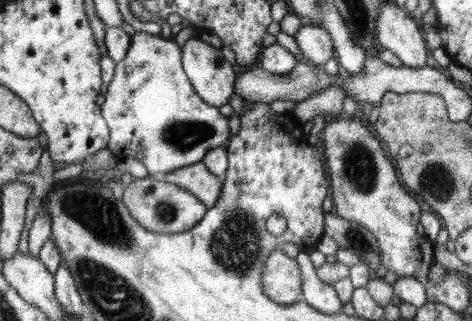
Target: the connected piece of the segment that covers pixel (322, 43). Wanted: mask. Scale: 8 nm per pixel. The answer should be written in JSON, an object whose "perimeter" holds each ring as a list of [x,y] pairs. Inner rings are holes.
{"perimeter":[[[305,22],[294,38],[308,61],[319,66],[334,57],[335,48],[329,33],[320,25]]]}

